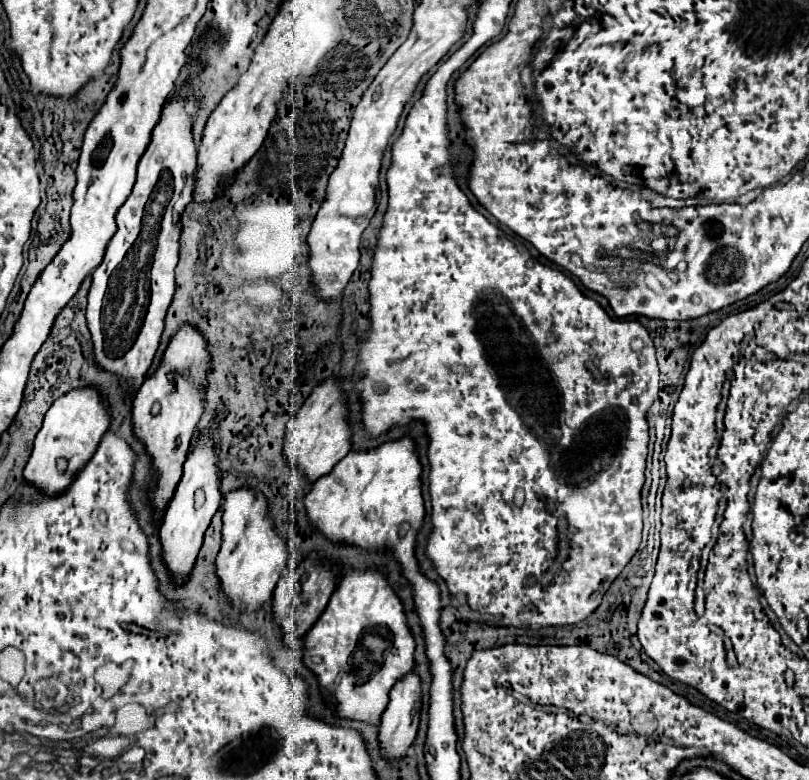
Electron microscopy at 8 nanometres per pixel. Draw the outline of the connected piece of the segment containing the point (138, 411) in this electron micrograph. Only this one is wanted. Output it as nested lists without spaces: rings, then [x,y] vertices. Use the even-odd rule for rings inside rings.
[[[185,322],[185,324],[179,326],[179,330],[169,340],[157,370],[151,376],[147,376],[145,382],[139,386],[139,390],[135,392],[135,398],[133,398],[133,428],[135,428],[135,434],[145,442],[147,452],[153,456],[153,464],[155,464],[157,474],[159,474],[157,486],[153,488],[153,502],[155,502],[155,508],[159,510],[157,518],[163,516],[163,510],[165,510],[167,502],[171,500],[171,496],[175,492],[175,486],[181,478],[181,468],[183,468],[183,462],[185,462],[185,456],[187,456],[187,450],[189,450],[189,444],[191,444],[191,436],[197,428],[197,422],[201,420],[201,414],[203,414],[209,370],[211,370],[211,354],[209,354],[209,344],[205,342],[205,336],[201,334],[201,330],[197,330],[197,326]],[[153,406],[159,406],[157,414],[153,414]]]

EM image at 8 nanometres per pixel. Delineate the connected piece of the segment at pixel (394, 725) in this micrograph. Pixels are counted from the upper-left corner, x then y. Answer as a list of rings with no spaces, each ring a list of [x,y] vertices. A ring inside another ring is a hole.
[[[409,672],[389,692],[387,710],[381,716],[379,742],[383,754],[399,760],[415,740],[421,716],[421,678]]]

